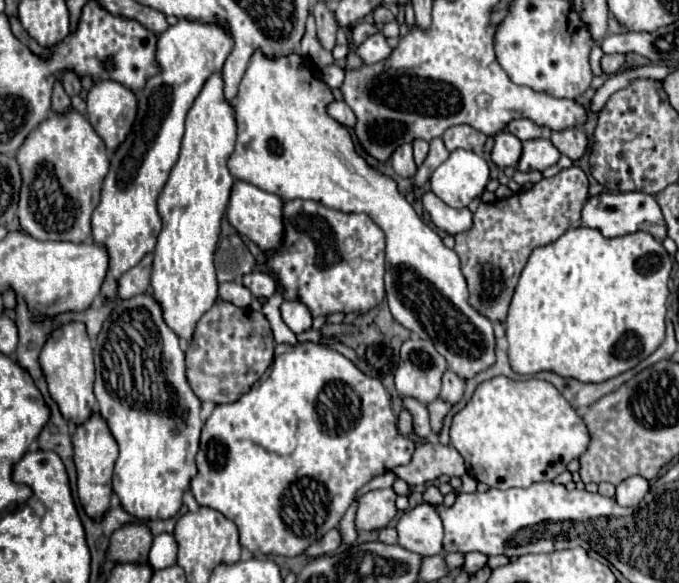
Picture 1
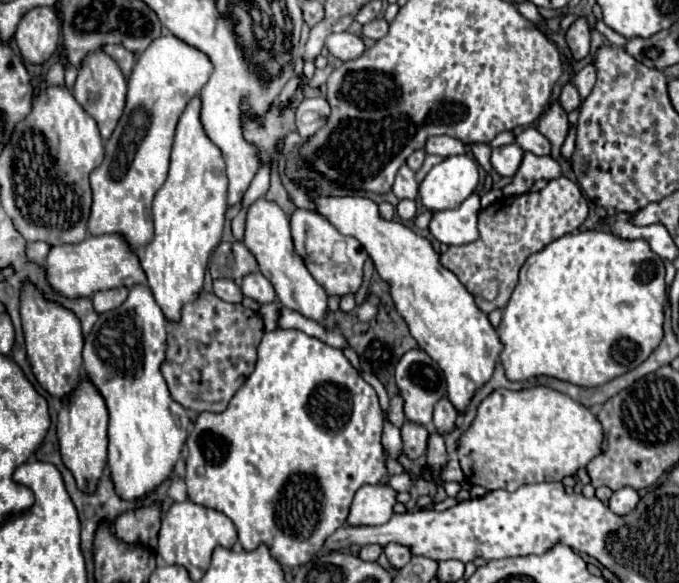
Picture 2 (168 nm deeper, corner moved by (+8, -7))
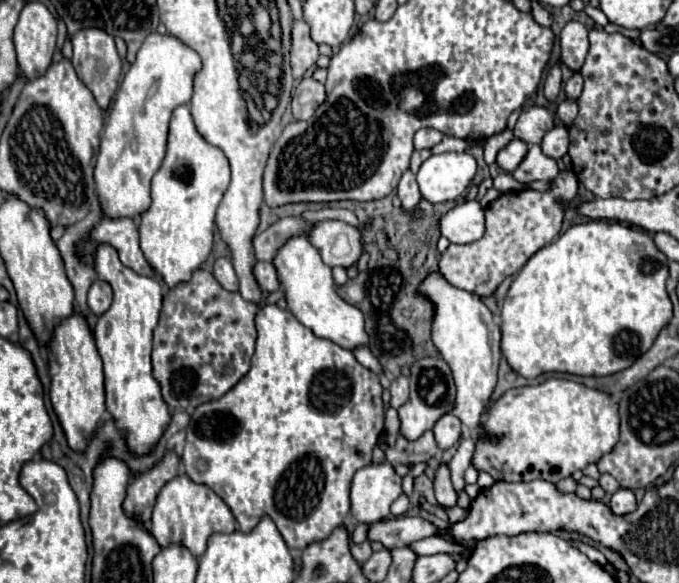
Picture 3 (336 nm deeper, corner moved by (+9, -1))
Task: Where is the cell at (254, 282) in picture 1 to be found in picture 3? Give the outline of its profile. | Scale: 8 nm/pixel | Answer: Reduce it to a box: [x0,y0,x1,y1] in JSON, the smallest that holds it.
[253,262,281,292]

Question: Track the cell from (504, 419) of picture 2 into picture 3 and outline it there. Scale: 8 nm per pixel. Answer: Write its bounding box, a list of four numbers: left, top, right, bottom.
[473,378,619,482]

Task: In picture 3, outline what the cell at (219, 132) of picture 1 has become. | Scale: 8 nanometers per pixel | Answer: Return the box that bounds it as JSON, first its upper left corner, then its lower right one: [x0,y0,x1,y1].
[139,106,229,288]

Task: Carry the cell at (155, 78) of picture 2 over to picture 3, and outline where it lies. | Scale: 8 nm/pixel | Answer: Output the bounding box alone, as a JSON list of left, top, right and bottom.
[95,34,201,218]

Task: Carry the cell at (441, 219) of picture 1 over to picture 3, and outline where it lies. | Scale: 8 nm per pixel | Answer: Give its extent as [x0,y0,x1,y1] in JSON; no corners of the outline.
[441,202,485,244]

